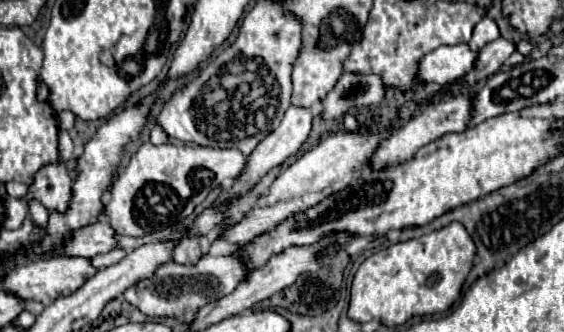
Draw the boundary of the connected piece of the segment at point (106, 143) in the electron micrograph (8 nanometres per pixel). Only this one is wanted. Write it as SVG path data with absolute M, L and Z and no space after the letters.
M148 97L146 101L142 101L138 107L132 107L132 109L126 109L118 115L114 115L106 125L102 125L96 135L92 137L92 141L86 145L84 149L84 155L78 157L78 179L74 181L72 189L74 189L74 195L72 195L72 201L70 201L70 209L66 213L54 213L50 211L50 221L48 221L48 235L42 239L42 245L34 247L32 253L28 253L28 257L36 257L36 253L40 251L46 251L52 243L60 241L64 235L68 235L72 229L78 229L78 227L84 227L88 223L94 223L98 221L98 213L102 209L102 193L108 189L108 185L112 183L112 173L116 169L116 165L120 163L120 157L122 157L122 149L128 141L136 139L140 135L140 129L144 125L144 119L148 115L148 109L152 105L154 97Z

